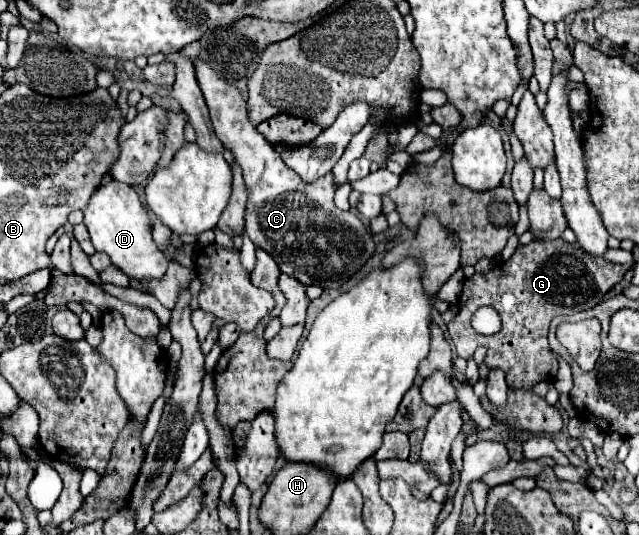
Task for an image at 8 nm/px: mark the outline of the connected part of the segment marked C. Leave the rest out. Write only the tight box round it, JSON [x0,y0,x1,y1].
[194,59,374,289]

